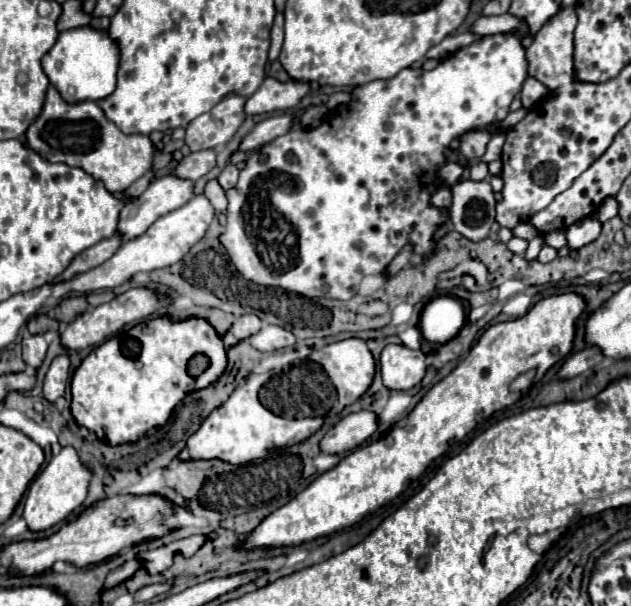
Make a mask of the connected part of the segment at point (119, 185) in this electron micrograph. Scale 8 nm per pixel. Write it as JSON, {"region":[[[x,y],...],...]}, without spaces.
{"region":[[[55,87],[47,89],[45,105],[39,117],[25,131],[25,143],[47,161],[61,161],[71,167],[81,167],[85,173],[103,181],[107,191],[121,193],[141,175],[151,169],[153,143],[147,135],[121,133],[93,101],[69,105]]]}

